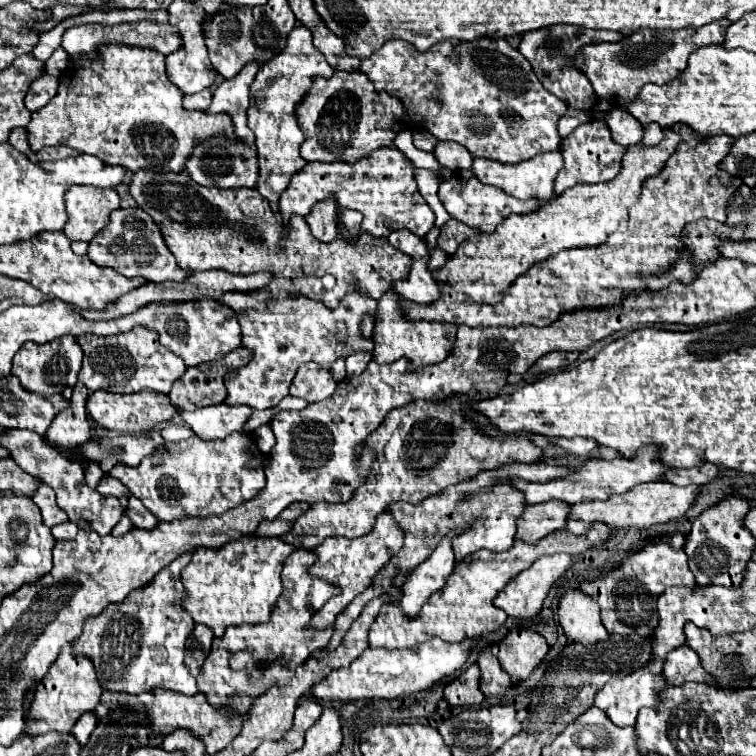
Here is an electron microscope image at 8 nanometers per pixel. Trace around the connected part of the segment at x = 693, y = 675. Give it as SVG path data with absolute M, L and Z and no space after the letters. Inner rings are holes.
M678 647L674 649L664 663L666 681L670 685L682 685L686 681L698 681L698 683L714 683L712 677L700 667L698 655L690 647Z

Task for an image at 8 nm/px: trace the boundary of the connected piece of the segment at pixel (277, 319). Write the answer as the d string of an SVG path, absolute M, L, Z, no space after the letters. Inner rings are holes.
M358 289L350 291L336 309L328 309L322 301L310 299L306 295L298 295L298 297L286 297L286 299L256 299L248 293L240 293L240 291L228 291L224 293L220 299L220 303L226 303L234 309L234 313L238 315L238 323L242 327L242 347L252 351L252 359L248 365L236 369L236 371L228 371L224 377L224 385L226 385L226 405L248 405L250 409L268 409L268 407L276 407L290 391L292 379L298 371L298 367L302 363L314 361L326 369L332 367L334 361L338 359L346 359L352 353L358 351L374 351L374 337L364 337L362 333L362 321L366 315L370 315L372 319L376 319L376 311L378 311L378 301L372 299L370 295L360 293Z

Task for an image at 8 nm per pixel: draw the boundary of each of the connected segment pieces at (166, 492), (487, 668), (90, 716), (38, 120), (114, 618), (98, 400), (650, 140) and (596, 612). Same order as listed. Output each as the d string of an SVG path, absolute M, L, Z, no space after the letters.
M232 433L226 439L204 441L192 437L180 443L164 443L158 451L138 467L116 463L108 475L120 479L146 509L160 521L174 521L184 517L210 517L220 515L242 501L258 497L266 485L264 457L256 441L244 433Z
M490 647L480 651L476 665L480 667L480 691L486 697L492 697L492 695L502 697L508 691L508 687L512 685L512 679L500 669L498 657L494 655L494 651Z
M86 711L86 713L76 721L72 733L74 733L74 737L76 737L82 745L86 745L86 741L88 741L88 737L90 737L90 733L92 733L94 727L96 727L96 715L94 715L92 711Z
M108 45L100 47L98 59L70 59L68 69L60 75L60 87L56 97L42 109L32 113L32 121L28 127L28 139L32 151L40 151L46 145L68 145L82 153L94 155L110 165L124 165L128 171L176 171L182 173L186 169L186 161L190 159L194 147L212 139L214 135L224 133L228 139L238 143L234 135L234 123L228 113L212 115L208 111L184 109L182 99L184 93L178 91L174 83L168 81L164 69L164 55L150 49L136 49L126 45Z
M186 553L146 585L138 587L122 603L110 603L102 613L84 621L82 635L74 641L74 651L92 659L98 681L108 691L144 693L158 687L196 695L196 679L184 667L184 641L190 635L194 621L182 605L180 571L190 563L192 553Z
M94 391L88 399L88 411L100 427L112 429L118 433L130 433L130 435L150 431L156 423L168 421L178 413L178 409L170 403L168 395L156 393L156 391L138 391L132 395L110 393L110 391Z
M648 123L644 125L644 137L642 137L642 145L650 147L650 145L656 145L658 141L664 139L664 133L662 133L662 127L658 127L658 123Z
M566 591L558 603L558 621L568 641L596 645L608 641L608 631L600 619L600 607L582 591Z

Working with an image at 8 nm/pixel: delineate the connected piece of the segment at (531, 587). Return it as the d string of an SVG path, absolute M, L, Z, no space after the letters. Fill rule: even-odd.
M560 553L560 555L550 555L550 557L540 557L532 563L530 569L522 571L520 575L516 575L506 587L504 591L498 593L498 597L494 599L494 605L504 609L510 617L516 617L516 619L530 619L530 617L536 617L542 609L542 603L548 595L548 591L556 585L556 579L562 579L566 575L568 569L572 569L576 565L576 557L574 555L566 555L566 553Z

